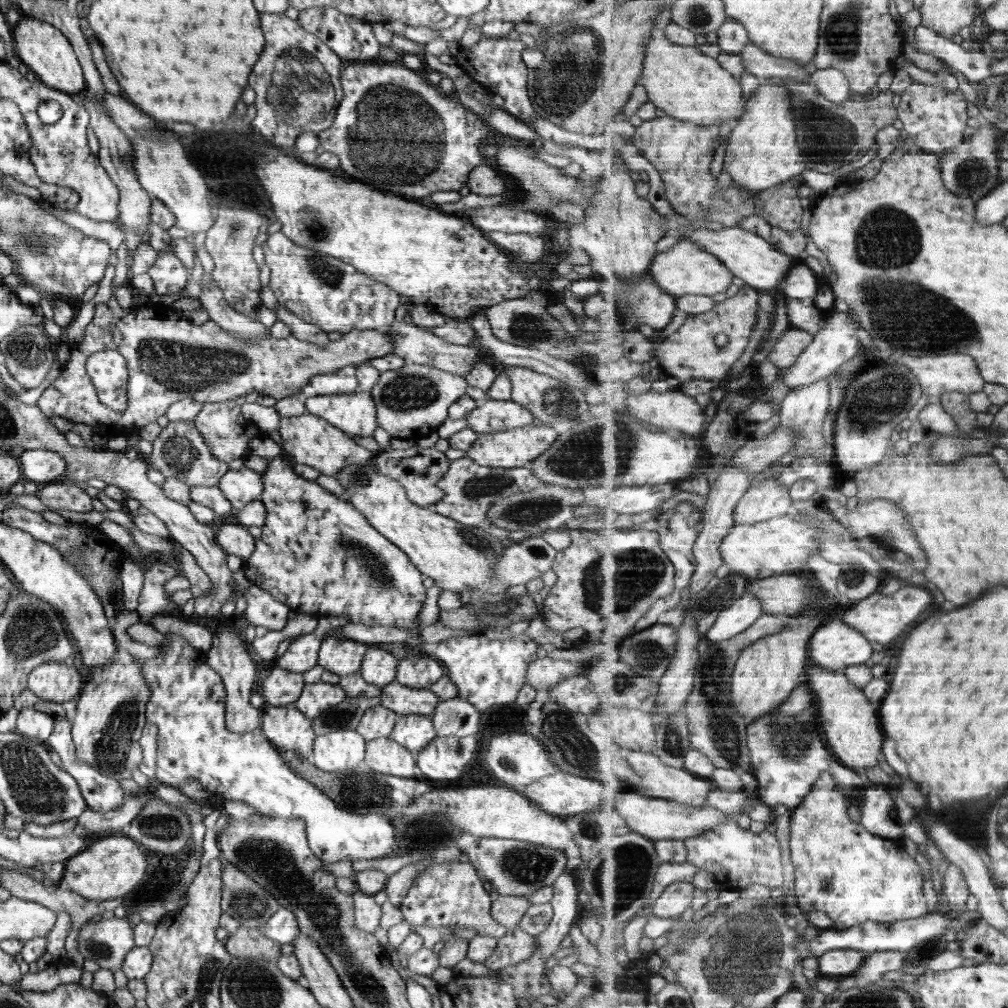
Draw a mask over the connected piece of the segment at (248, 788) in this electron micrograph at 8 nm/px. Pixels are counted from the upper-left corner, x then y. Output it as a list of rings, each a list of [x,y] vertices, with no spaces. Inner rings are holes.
[[[168,634],[166,635],[166,642],[159,645],[160,654],[157,657],[143,660],[143,677],[151,690],[151,695],[149,701],[146,705],[145,717],[147,722],[154,723],[157,728],[157,761],[156,761],[156,772],[155,778],[163,783],[164,785],[169,785],[170,787],[178,788],[184,783],[190,783],[192,779],[194,781],[198,780],[199,784],[206,791],[210,791],[217,796],[228,800],[240,800],[246,802],[246,804],[251,804],[261,816],[274,817],[276,819],[281,819],[282,821],[302,821],[305,823],[305,831],[307,834],[307,841],[312,852],[322,859],[325,863],[338,862],[339,860],[351,860],[351,862],[357,860],[374,860],[375,858],[384,858],[388,856],[390,852],[398,850],[398,843],[394,839],[394,825],[392,825],[390,819],[386,816],[354,816],[352,812],[340,812],[338,806],[334,804],[334,800],[330,802],[328,796],[322,796],[322,792],[318,792],[310,782],[302,780],[296,774],[288,768],[288,763],[282,758],[282,753],[274,748],[273,744],[262,736],[262,734],[257,731],[257,733],[250,732],[250,734],[240,734],[230,732],[225,725],[225,686],[222,682],[221,676],[206,662],[206,653],[203,651],[198,651],[196,648],[192,648],[190,644],[186,641],[186,638],[178,636],[178,634]]]

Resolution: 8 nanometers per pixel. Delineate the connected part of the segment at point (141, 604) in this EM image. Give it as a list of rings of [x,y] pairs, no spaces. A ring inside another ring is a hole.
[[[152,564],[144,572],[142,590],[138,597],[136,611],[140,616],[140,621],[147,624],[151,619],[160,613],[166,613],[169,609],[170,596],[166,596],[164,584],[166,581],[179,576],[178,570],[170,564]]]

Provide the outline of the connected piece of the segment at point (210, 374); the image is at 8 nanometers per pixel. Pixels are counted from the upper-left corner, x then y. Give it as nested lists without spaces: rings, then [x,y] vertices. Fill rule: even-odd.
[[[152,293],[147,297],[148,300],[138,302],[132,312],[122,318],[113,316],[108,304],[96,304],[94,319],[78,344],[78,355],[70,355],[60,375],[37,400],[36,406],[44,415],[88,424],[96,430],[131,431],[156,422],[178,400],[193,398],[203,403],[219,403],[256,391],[279,401],[299,396],[313,376],[340,369],[353,370],[393,351],[392,332],[385,329],[346,332],[341,339],[328,344],[312,344],[294,335],[285,339],[266,336],[240,340],[210,319],[202,325],[194,325],[173,308],[172,296]],[[106,350],[117,350],[127,362],[127,407],[123,411],[112,410],[99,401],[85,367],[91,354]]]

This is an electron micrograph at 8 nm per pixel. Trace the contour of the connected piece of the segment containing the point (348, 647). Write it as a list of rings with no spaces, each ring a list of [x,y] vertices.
[[[340,636],[323,640],[317,664],[339,677],[358,673],[369,646]]]

